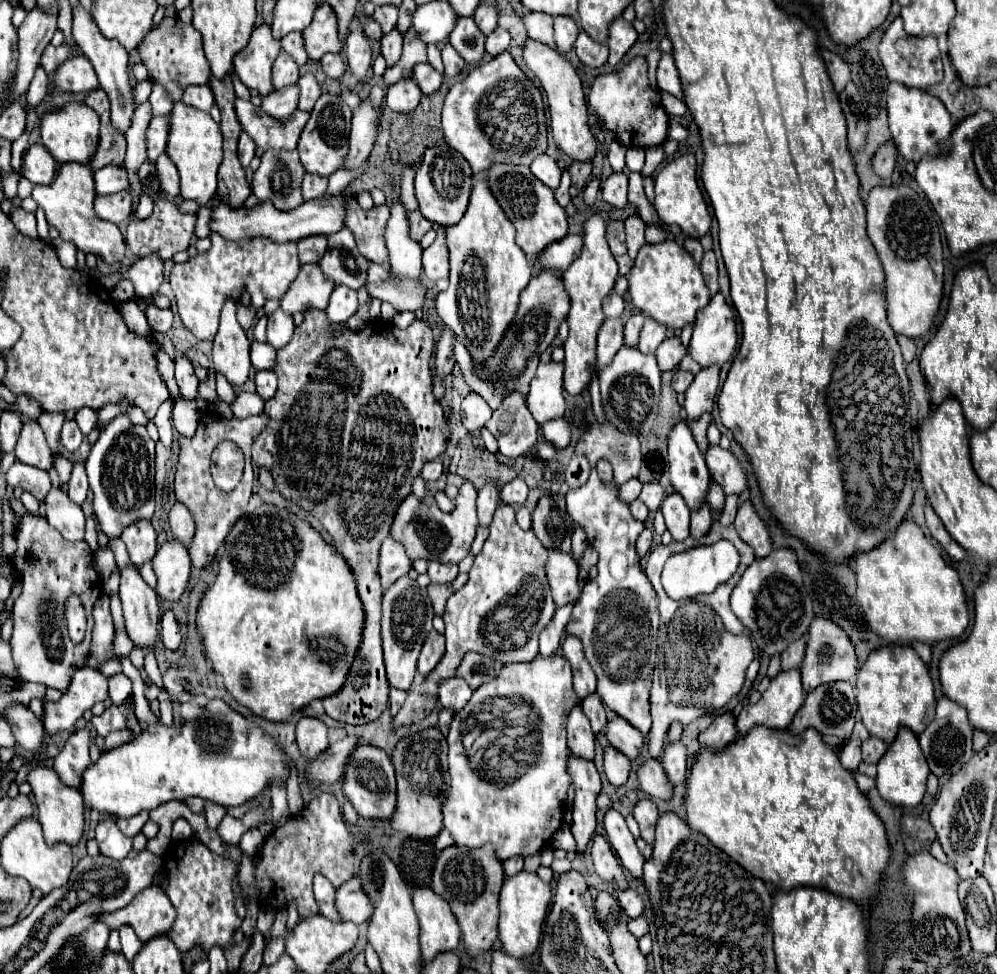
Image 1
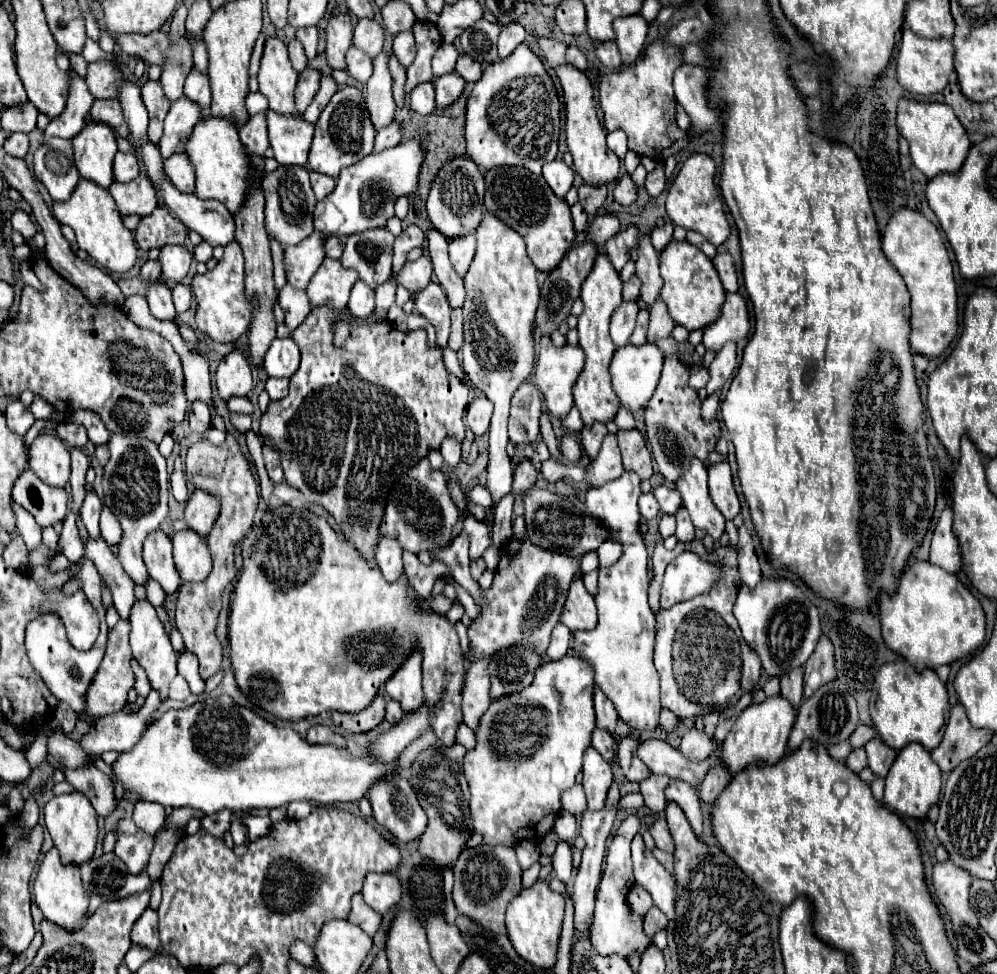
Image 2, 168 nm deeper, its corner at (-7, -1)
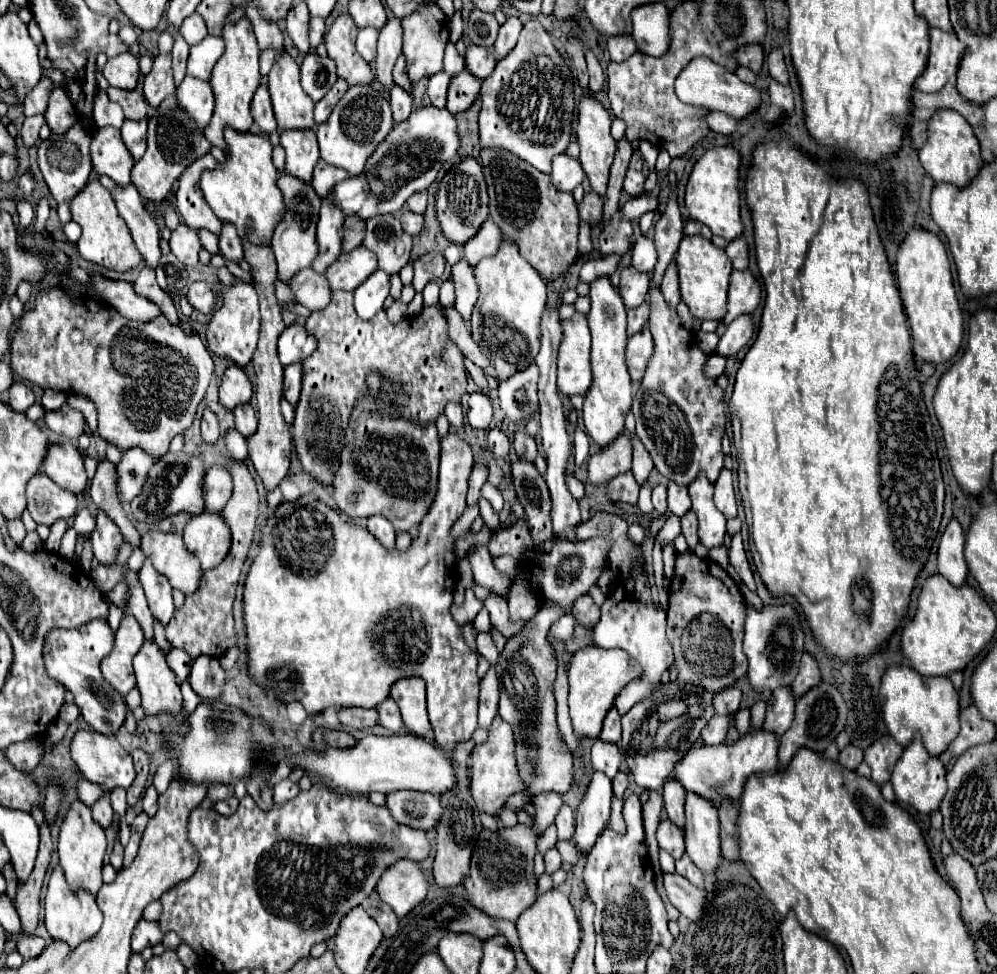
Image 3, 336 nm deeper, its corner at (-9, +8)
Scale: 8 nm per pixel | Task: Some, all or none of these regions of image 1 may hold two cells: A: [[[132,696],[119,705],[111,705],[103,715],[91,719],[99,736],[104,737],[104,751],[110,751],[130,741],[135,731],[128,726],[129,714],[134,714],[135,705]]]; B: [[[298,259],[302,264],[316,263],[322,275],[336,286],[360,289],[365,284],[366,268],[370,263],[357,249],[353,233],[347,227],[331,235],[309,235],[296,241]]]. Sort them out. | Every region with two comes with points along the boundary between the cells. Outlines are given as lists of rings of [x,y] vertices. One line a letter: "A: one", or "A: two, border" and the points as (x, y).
A: two, border (133, 729), (114, 730), (104, 737)
B: two, border (327, 236), (326, 250), (316, 264)

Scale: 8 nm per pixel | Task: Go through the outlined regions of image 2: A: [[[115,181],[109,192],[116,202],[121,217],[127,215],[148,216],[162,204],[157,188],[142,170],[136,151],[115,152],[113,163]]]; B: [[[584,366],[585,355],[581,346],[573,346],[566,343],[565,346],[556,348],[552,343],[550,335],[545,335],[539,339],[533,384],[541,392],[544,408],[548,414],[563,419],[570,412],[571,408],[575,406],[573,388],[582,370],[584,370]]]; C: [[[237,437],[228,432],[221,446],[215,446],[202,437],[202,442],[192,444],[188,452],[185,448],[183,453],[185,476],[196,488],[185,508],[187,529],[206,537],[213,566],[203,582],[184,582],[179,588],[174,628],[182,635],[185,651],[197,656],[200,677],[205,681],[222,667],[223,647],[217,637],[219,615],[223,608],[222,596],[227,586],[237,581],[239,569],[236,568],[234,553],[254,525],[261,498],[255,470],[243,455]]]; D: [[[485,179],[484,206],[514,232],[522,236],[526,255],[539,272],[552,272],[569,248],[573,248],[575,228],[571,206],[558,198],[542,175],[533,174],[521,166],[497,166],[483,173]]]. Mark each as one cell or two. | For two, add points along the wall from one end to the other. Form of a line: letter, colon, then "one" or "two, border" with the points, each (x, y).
A: two, border (142, 170), (132, 179), (115, 181)
B: one
C: two, border (196, 489), (200, 487), (211, 492), (220, 500), (218, 516), (207, 537)
D: one

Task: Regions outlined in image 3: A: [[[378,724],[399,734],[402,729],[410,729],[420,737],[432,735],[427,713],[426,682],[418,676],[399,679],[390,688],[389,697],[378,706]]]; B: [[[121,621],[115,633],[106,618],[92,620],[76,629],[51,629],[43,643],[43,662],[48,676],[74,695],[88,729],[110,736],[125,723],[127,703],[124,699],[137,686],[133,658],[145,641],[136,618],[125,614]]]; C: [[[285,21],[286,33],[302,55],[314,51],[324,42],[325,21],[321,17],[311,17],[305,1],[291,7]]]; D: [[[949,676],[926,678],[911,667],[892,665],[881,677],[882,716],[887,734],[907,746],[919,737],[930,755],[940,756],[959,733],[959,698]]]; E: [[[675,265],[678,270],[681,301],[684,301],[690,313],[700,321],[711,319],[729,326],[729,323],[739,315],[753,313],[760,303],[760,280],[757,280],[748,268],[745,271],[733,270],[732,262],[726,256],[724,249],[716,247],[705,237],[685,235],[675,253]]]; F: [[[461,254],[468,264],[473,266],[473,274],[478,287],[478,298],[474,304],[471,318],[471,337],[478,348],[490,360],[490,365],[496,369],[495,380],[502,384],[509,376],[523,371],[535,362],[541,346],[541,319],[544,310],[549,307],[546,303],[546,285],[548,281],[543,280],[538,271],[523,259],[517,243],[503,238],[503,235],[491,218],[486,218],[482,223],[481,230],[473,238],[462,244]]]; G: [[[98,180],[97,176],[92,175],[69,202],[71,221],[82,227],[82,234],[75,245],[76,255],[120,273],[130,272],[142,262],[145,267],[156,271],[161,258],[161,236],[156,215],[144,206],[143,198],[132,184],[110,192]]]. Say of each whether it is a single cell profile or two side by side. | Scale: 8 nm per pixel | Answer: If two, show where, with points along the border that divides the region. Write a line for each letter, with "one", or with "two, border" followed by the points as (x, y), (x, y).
A: two, border (389, 697), (397, 704), (404, 728)
B: two, border (115, 633), (113, 648), (100, 662), (100, 672), (103, 678), (124, 698)
C: two, border (311, 17), (308, 20), (307, 35), (308, 43), (312, 50)
D: one
E: two, border (732, 269), (728, 280), (726, 309), (720, 322)
F: two, border (503, 238), (495, 253), (482, 257), (472, 265)
G: two, border (111, 192), (110, 194), (118, 213), (125, 223), (134, 246), (143, 261)

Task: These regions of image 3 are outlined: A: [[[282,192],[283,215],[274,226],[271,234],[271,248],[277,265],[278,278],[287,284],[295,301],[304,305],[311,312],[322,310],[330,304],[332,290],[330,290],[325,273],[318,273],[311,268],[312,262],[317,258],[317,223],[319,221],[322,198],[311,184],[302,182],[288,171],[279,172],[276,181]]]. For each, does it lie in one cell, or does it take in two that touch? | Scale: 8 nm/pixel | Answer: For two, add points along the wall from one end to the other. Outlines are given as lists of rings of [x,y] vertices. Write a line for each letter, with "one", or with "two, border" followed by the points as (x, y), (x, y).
A: two, border (310, 268), (301, 268), (288, 283)

